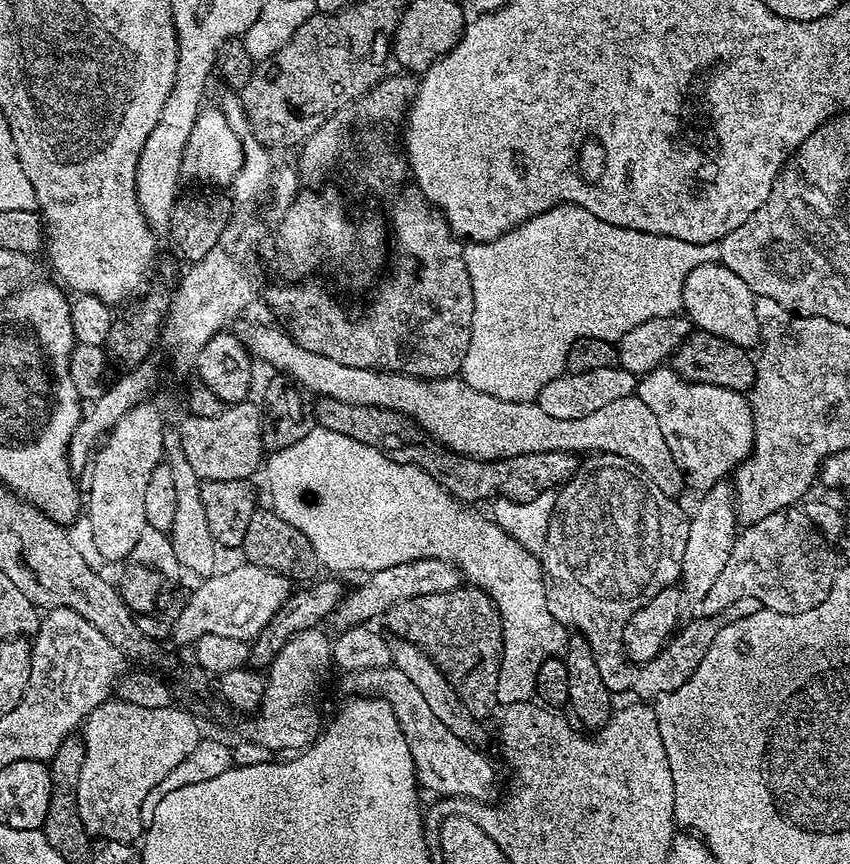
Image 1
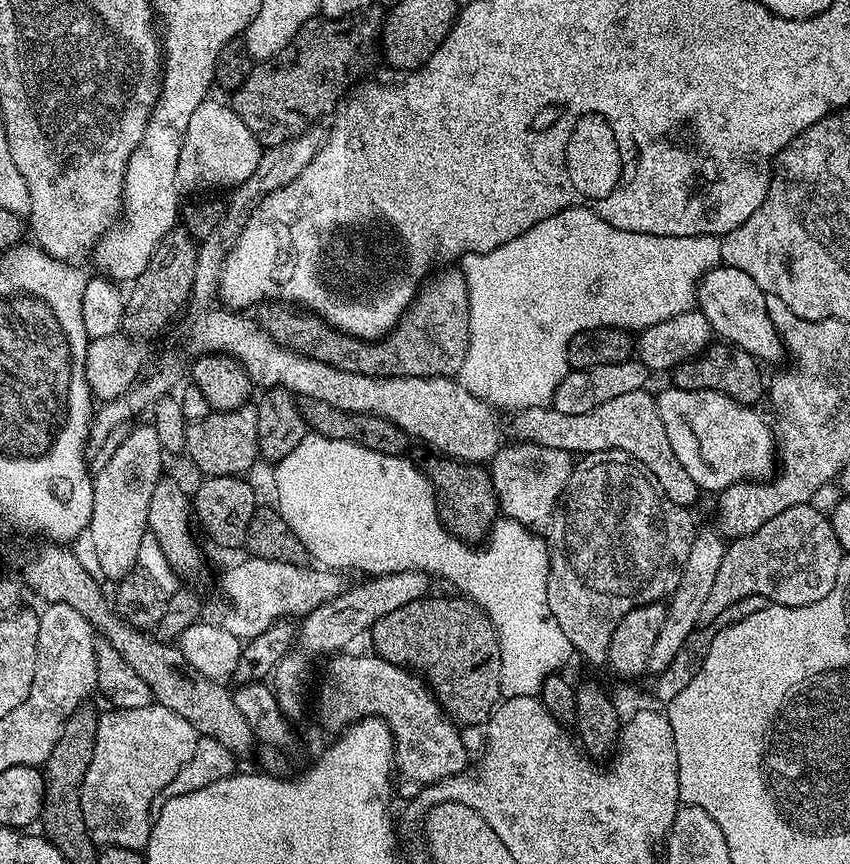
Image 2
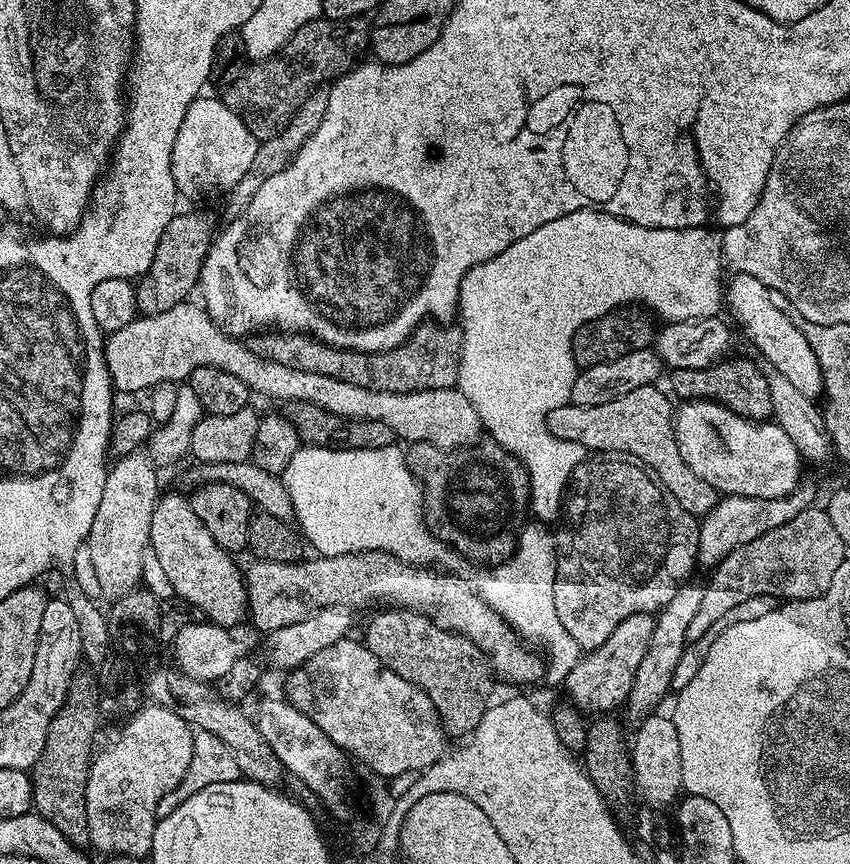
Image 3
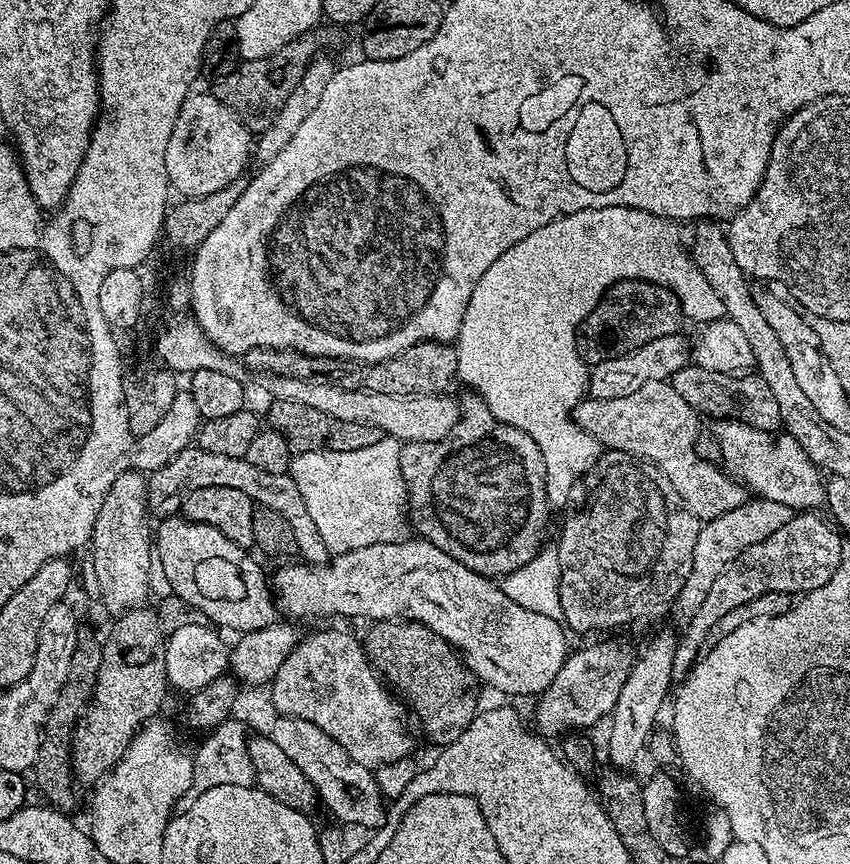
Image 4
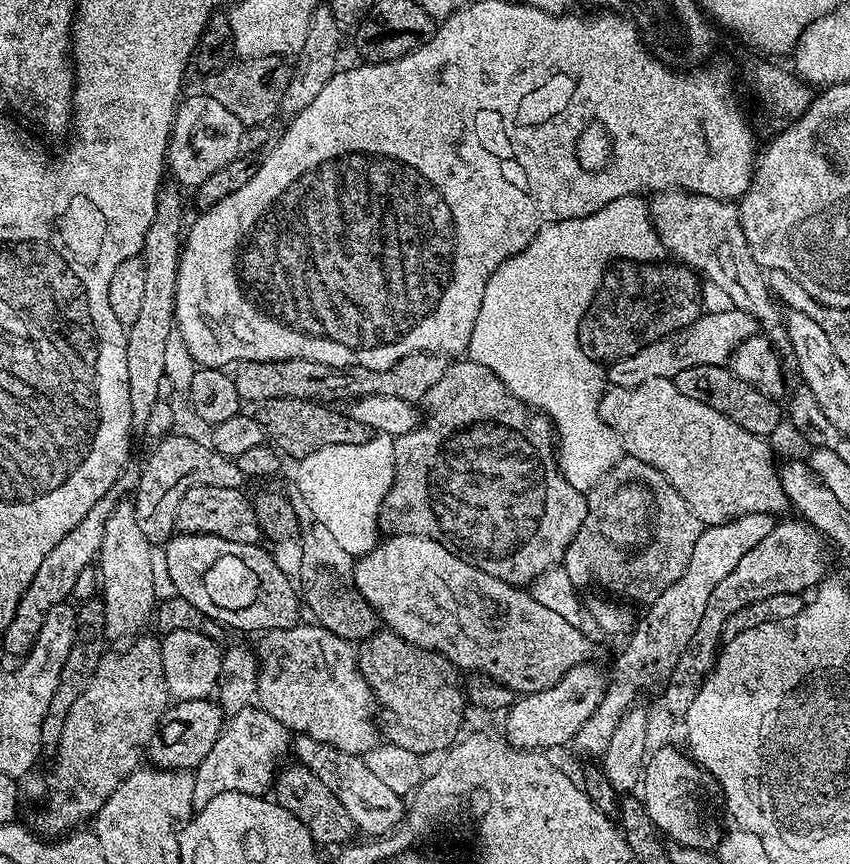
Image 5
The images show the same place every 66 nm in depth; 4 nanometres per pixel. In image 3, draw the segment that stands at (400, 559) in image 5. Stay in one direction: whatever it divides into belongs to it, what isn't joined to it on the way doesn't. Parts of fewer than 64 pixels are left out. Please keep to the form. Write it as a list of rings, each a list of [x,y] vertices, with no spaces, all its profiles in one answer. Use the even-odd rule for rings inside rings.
[[[351,552],[346,556],[320,556],[316,560],[301,559],[295,564],[270,562],[269,560],[256,560],[246,568],[246,587],[248,590],[247,615],[252,616],[252,624],[260,631],[267,634],[278,630],[282,626],[294,626],[294,622],[302,622],[323,608],[342,606],[359,610],[363,604],[376,604],[379,600],[389,600],[389,605],[397,608],[409,608],[411,612],[420,612],[430,617],[438,626],[448,632],[459,632],[461,636],[470,638],[474,646],[483,652],[488,663],[491,664],[493,673],[512,684],[528,684],[545,673],[545,665],[541,657],[527,652],[525,641],[508,623],[481,598],[475,587],[468,584],[460,574],[453,574],[443,570],[433,570],[428,566],[403,564],[394,556],[387,556],[384,552]]]

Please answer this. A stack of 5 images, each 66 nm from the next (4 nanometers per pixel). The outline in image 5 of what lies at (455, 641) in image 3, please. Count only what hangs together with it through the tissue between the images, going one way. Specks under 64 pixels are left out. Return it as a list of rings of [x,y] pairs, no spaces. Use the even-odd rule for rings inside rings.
[[[377,630],[374,635],[359,641],[356,661],[362,678],[366,678],[378,705],[378,728],[387,743],[413,751],[424,758],[427,757],[427,752],[440,754],[457,742],[461,735],[460,727],[464,724],[466,692],[462,687],[462,680],[460,684],[461,673],[441,652],[430,652],[417,644],[411,644],[397,632]]]

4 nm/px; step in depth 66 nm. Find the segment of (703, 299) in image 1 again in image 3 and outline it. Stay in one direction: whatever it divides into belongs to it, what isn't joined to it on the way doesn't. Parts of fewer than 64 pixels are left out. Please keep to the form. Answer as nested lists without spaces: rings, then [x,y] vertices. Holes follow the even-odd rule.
[[[736,272],[733,277],[726,284],[726,308],[736,315],[749,342],[769,360],[767,363],[771,367],[790,378],[791,384],[797,390],[802,390],[802,394],[809,398],[819,397],[824,390],[824,375],[810,342],[806,342],[803,327],[789,313],[774,306],[770,299],[770,288],[758,282],[758,278],[750,278],[750,274],[745,272]]]

